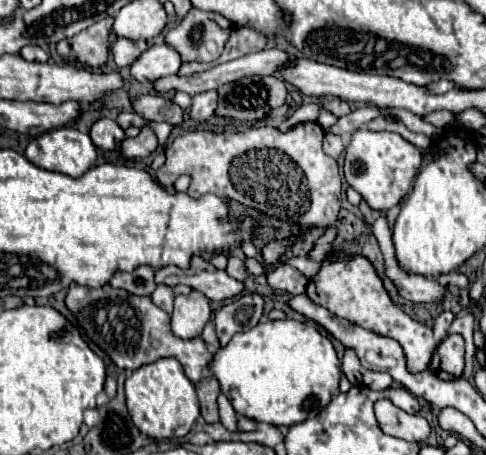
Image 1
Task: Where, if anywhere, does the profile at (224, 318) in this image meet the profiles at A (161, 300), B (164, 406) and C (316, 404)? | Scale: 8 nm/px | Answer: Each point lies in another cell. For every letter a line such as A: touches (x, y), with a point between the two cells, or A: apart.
A: apart
B: apart
C: touches (242, 331)

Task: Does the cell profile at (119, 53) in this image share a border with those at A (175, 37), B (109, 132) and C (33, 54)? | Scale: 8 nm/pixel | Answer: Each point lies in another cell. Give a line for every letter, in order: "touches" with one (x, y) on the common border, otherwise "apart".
A: apart
B: apart
C: apart

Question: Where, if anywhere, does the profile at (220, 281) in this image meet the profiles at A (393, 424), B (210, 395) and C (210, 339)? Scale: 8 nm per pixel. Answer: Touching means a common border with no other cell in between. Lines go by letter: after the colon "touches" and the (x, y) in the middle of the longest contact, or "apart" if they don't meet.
A: apart
B: apart
C: apart

